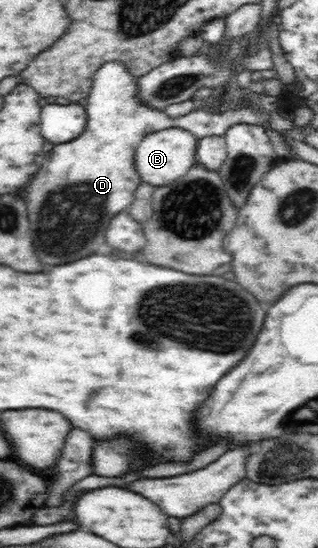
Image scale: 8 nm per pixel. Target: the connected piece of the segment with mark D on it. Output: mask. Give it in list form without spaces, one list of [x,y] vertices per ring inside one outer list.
[[[109,61],[100,66],[96,71],[92,88],[88,97],[84,99],[85,114],[87,120],[84,131],[76,139],[68,143],[56,144],[54,149],[45,156],[43,165],[34,174],[32,183],[25,185],[24,199],[28,205],[28,217],[30,217],[30,231],[34,233],[36,253],[42,263],[48,265],[60,265],[70,263],[82,257],[92,255],[102,243],[105,243],[104,233],[108,229],[109,221],[120,212],[128,210],[133,202],[136,188],[141,184],[141,177],[135,168],[135,153],[139,143],[147,135],[168,129],[171,127],[188,128],[198,138],[206,136],[224,136],[226,130],[235,123],[249,123],[260,127],[270,127],[270,115],[279,111],[280,99],[276,96],[268,96],[263,93],[257,103],[257,110],[251,108],[234,109],[222,113],[205,112],[195,110],[191,115],[171,118],[159,108],[153,108],[139,95],[139,77],[130,71],[130,65],[123,61]]]

